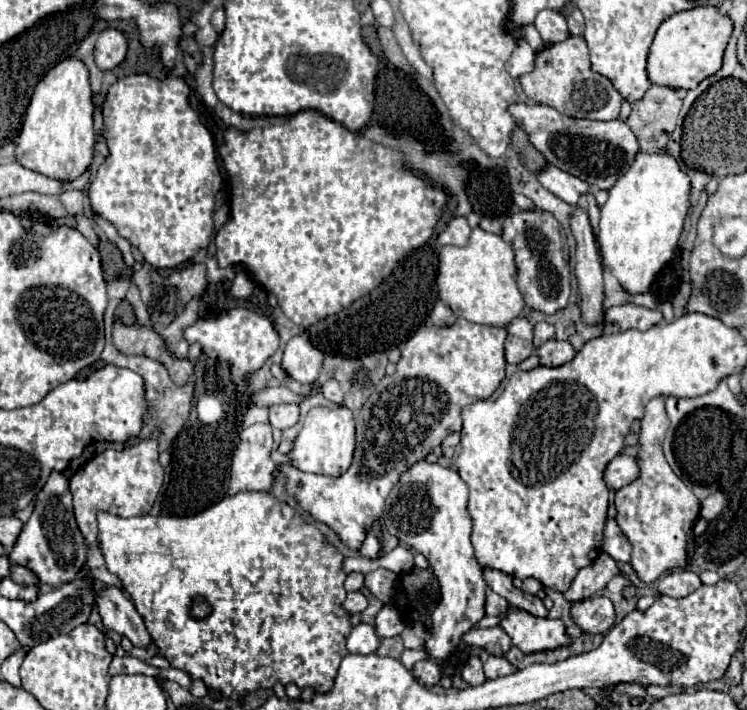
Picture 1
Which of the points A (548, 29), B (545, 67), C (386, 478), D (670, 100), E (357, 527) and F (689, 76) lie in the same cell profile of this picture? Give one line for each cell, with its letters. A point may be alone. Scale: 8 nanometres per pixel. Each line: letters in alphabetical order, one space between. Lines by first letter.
A
B
C E
D
F

